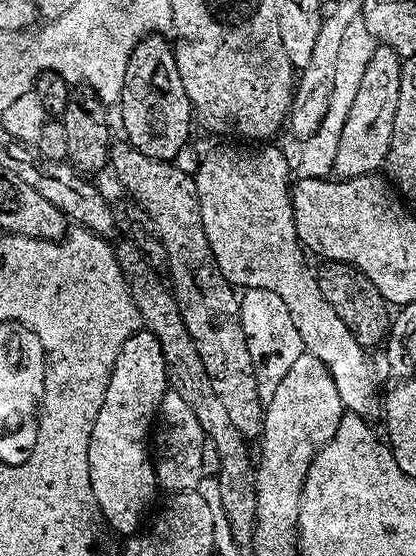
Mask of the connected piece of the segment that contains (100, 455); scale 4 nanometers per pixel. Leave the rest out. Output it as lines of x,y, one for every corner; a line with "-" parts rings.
141,328
133,336
129,336
129,340
121,344
121,352
117,352
117,360
113,364
113,372
109,376
109,384
101,400
101,412
97,412
93,436
89,440
89,484
93,488
98,513
102,521
104,518
117,533
123,534
122,536
133,535
140,529
139,521
155,498
157,483
149,439
153,434
153,423
156,421
159,405
162,404
168,389
165,352
161,352
157,336

